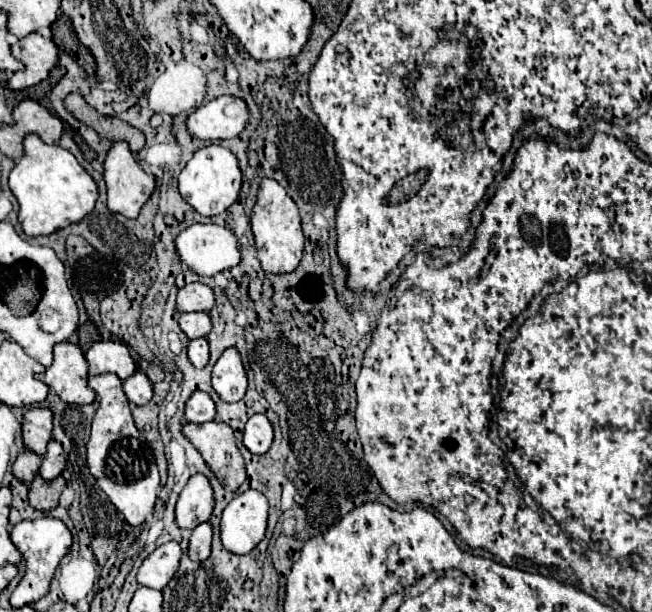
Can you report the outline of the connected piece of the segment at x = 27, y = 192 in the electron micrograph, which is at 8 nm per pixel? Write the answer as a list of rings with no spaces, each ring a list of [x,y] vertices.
[[[37,134],[25,136],[25,152],[9,174],[9,188],[19,202],[19,222],[27,236],[53,234],[69,224],[81,222],[97,202],[97,184],[77,158],[57,146],[45,144]]]

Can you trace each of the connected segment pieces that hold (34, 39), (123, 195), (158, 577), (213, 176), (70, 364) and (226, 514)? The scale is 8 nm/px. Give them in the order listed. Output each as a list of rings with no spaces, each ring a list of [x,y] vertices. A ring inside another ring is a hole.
[[[37,32],[13,44],[11,52],[25,64],[25,70],[15,72],[7,82],[11,90],[25,90],[29,86],[39,84],[59,62],[59,48],[55,46],[55,42],[43,38]]]
[[[115,142],[105,158],[105,182],[107,182],[107,206],[111,212],[119,212],[127,218],[137,218],[143,204],[155,190],[155,176],[147,174],[137,156],[131,154],[127,142]]]
[[[167,542],[159,546],[141,564],[137,582],[141,586],[163,590],[167,582],[171,582],[171,578],[175,576],[175,570],[179,568],[179,558],[181,558],[181,546],[177,542]]]
[[[219,144],[205,146],[193,154],[183,172],[179,174],[179,192],[181,196],[203,216],[215,216],[225,212],[233,202],[237,202],[241,192],[241,168],[237,156]]]
[[[57,344],[55,360],[41,380],[67,404],[83,406],[95,402],[95,392],[87,386],[87,360],[77,344]]]
[[[259,490],[237,494],[223,510],[221,542],[233,554],[249,554],[263,538],[267,528],[269,502]]]

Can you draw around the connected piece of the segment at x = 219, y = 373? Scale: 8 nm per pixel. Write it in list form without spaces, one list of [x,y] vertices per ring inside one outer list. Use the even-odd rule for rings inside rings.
[[[227,348],[213,366],[213,388],[225,402],[237,402],[247,392],[247,374],[237,348]]]

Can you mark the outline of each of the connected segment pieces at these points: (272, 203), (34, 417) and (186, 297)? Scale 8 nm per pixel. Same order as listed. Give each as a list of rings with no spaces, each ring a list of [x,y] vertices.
[[[263,178],[261,190],[257,196],[257,204],[253,208],[253,220],[251,228],[255,234],[255,248],[257,256],[261,260],[261,266],[269,274],[289,274],[295,272],[301,254],[303,254],[303,244],[305,244],[305,234],[301,228],[301,216],[297,210],[297,204],[289,198],[285,188],[277,184],[275,180]]]
[[[31,408],[23,416],[23,442],[25,446],[43,456],[47,442],[53,440],[53,414],[49,408]]]
[[[201,282],[187,284],[177,294],[177,308],[181,312],[209,312],[215,306],[215,294]]]

